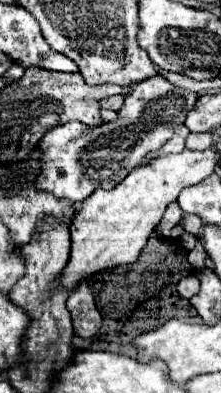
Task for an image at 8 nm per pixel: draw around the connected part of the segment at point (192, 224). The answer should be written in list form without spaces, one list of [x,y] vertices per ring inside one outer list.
[[[183,212],[181,224],[187,233],[197,237],[201,230],[202,221],[197,215],[190,215]]]

